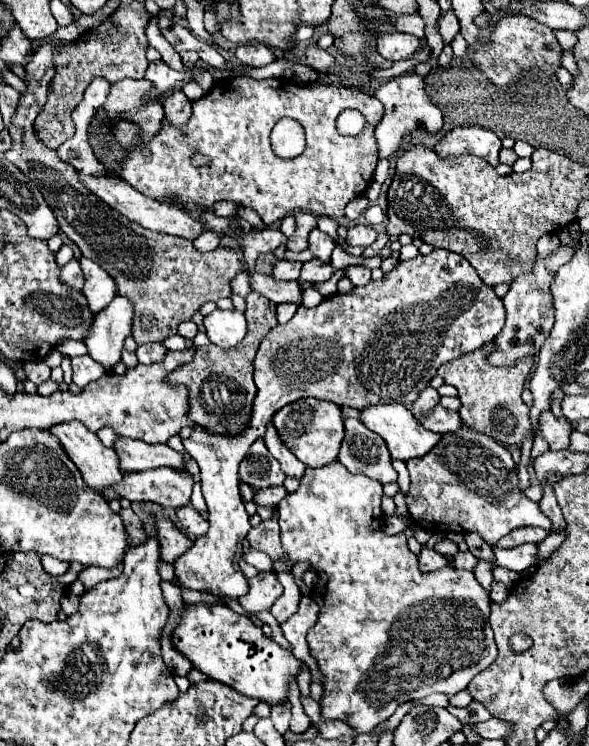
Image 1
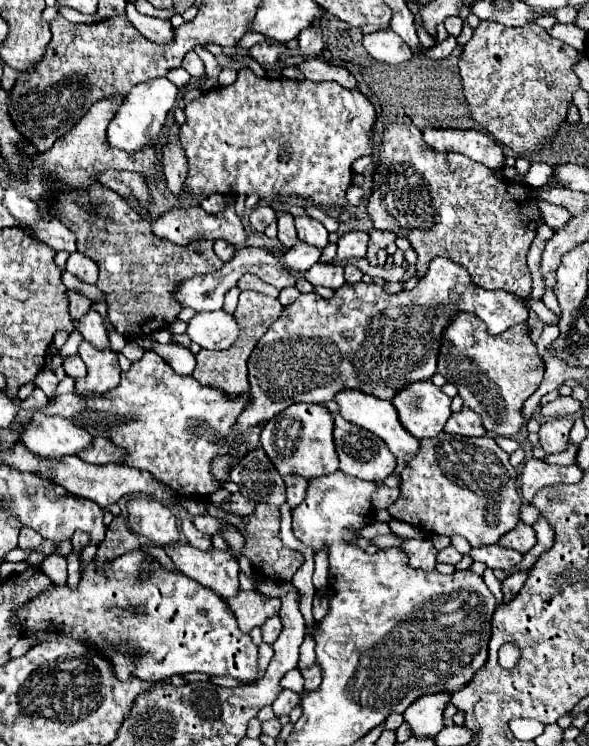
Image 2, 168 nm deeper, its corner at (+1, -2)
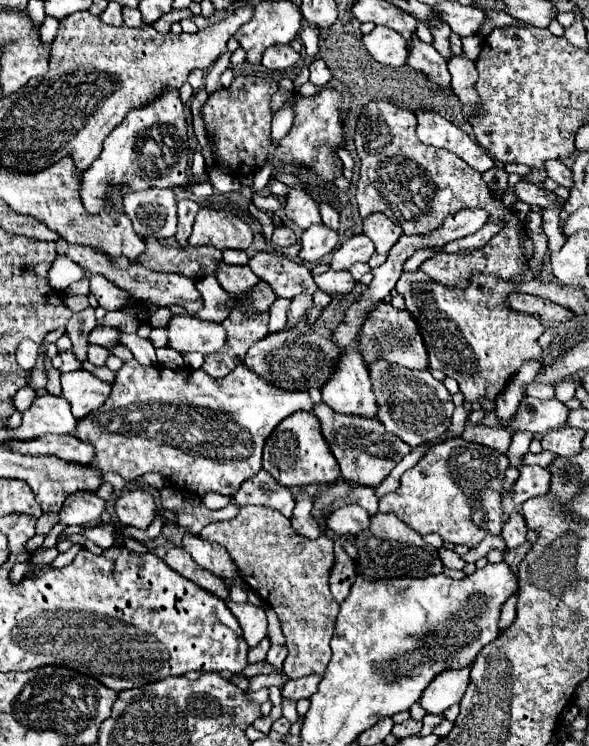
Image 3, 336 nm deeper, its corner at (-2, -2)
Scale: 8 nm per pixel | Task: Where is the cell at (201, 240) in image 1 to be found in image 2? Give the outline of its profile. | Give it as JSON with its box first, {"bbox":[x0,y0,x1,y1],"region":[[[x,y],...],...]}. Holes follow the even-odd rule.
{"bbox":[214,240,236,262],"region":[[[216,240],[214,242],[214,252],[222,262],[228,262],[228,260],[232,260],[232,254],[236,254],[236,246],[232,246],[224,240]]]}

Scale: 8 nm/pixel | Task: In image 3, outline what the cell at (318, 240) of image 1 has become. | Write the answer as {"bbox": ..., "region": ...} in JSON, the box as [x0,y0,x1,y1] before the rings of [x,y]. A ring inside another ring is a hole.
{"bbox":[285,188,323,230],"region":[[[293,188],[289,190],[289,196],[285,200],[285,210],[287,218],[293,220],[303,230],[307,230],[313,224],[323,224],[315,200],[303,190],[293,190]]]}

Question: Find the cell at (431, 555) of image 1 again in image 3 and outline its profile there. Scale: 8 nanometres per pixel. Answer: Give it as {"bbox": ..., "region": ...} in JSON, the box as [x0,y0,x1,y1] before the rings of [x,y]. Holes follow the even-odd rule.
{"bbox":[355,512,443,578],"region":[[[377,512],[375,516],[371,516],[371,526],[365,532],[357,534],[355,546],[359,548],[357,564],[361,566],[363,574],[369,578],[393,578],[393,576],[423,578],[429,574],[443,572],[437,548],[429,546],[419,532],[415,532],[413,528],[409,528],[391,514]]]}

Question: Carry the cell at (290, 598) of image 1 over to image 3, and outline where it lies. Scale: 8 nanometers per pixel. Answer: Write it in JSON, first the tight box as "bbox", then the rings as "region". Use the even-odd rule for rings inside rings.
{"bbox":[267,644,287,668],"region":[[[271,644],[269,652],[267,652],[267,662],[273,664],[275,668],[281,668],[283,660],[287,658],[287,646],[281,646],[281,644]]]}

